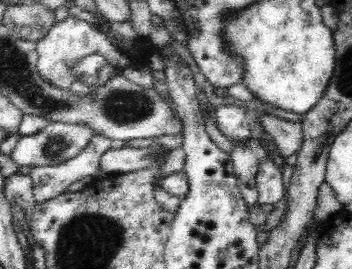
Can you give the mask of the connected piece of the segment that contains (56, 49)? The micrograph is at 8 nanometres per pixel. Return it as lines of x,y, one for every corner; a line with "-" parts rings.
67,17
60,23
55,23
48,33
36,43
36,69
38,74
45,82
60,89
69,89
70,85
74,83
74,80
76,80
74,66
78,65
88,55
94,55
94,53
102,55
108,64
118,66
122,70
129,67
133,62
133,59
129,59
129,55
121,54
121,51
115,45
109,43
106,34
92,28
90,24
83,20
71,17

